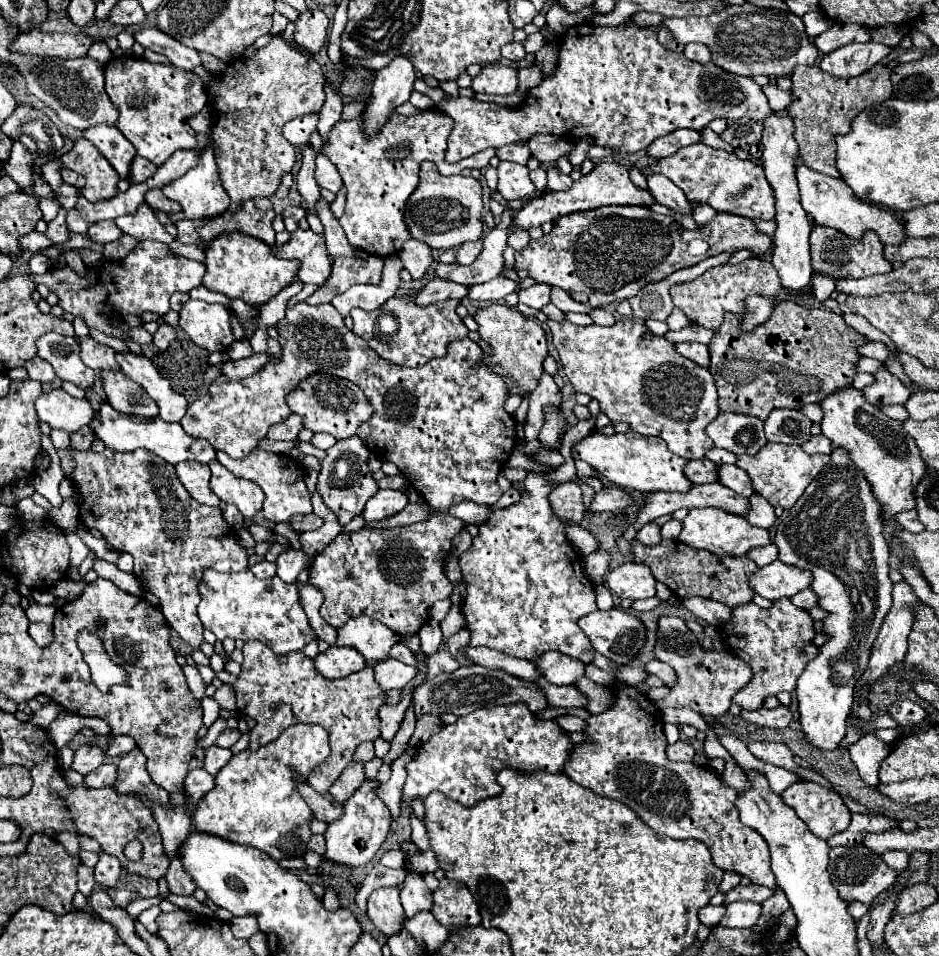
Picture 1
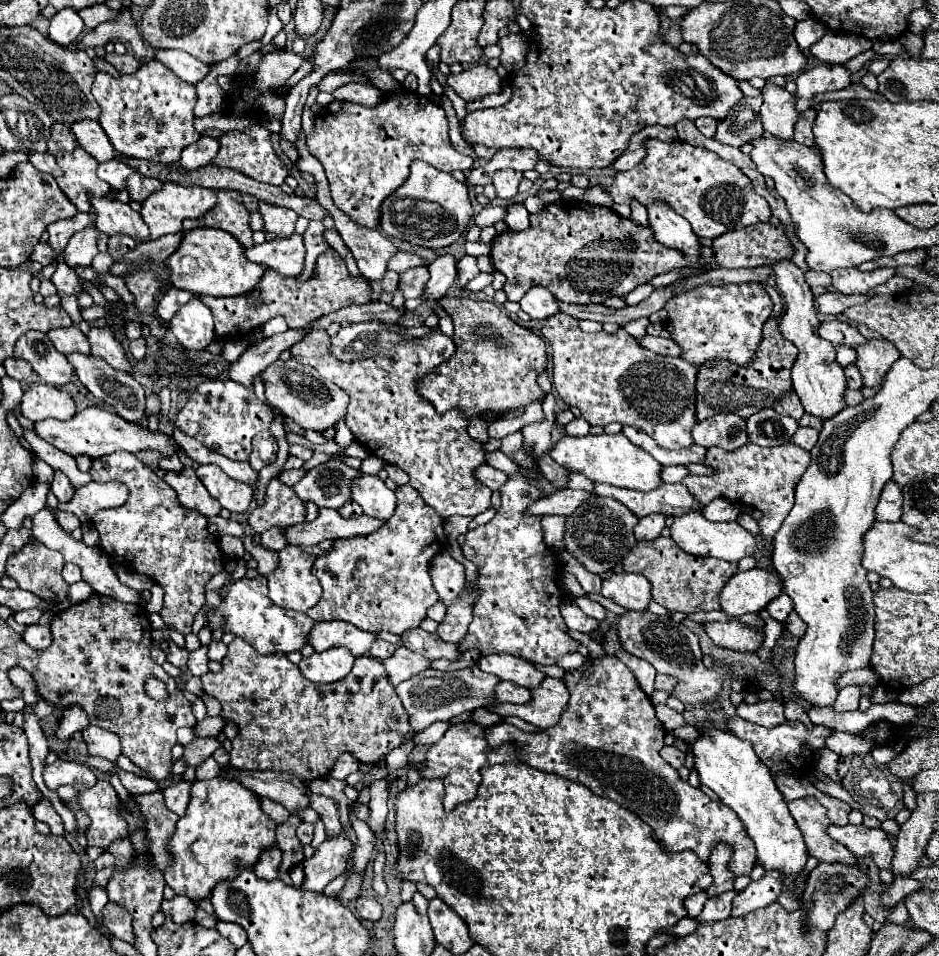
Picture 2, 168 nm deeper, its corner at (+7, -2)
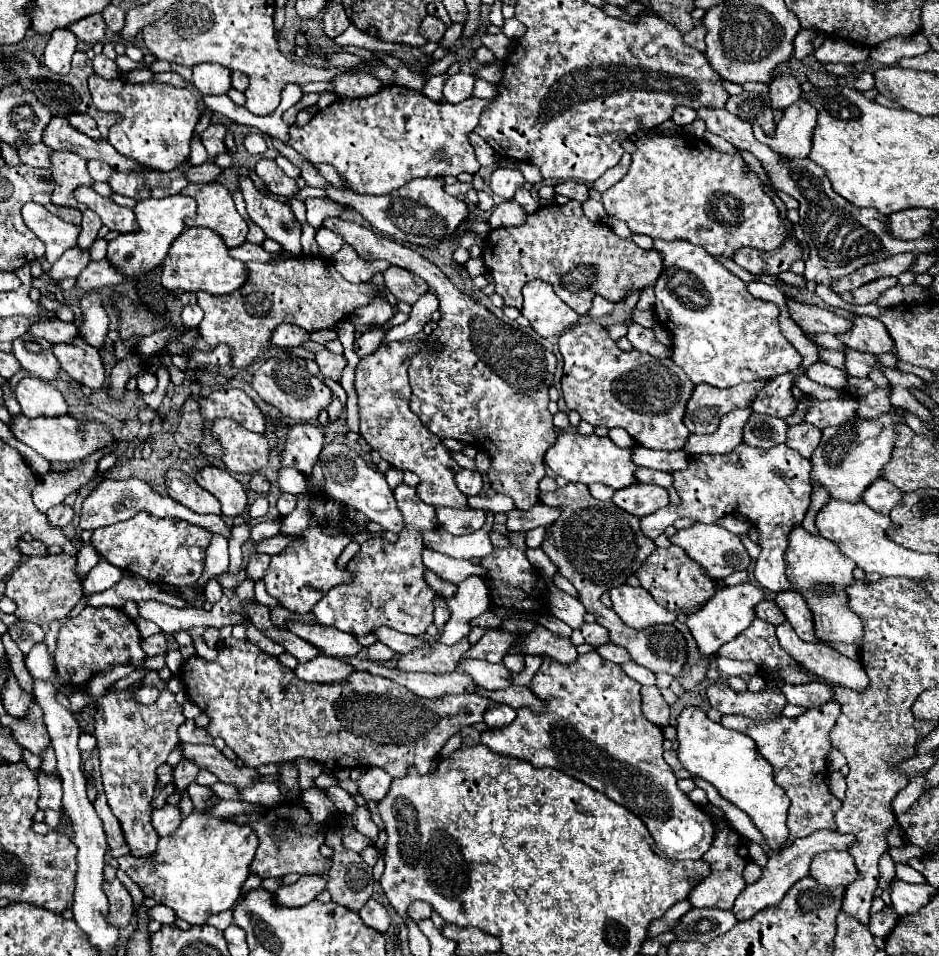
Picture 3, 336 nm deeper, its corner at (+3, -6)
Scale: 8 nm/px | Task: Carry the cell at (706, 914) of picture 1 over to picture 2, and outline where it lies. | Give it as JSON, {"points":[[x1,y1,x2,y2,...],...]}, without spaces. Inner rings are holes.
{"points":[[685,917,685,919,681,919,681,921,677,923,677,927,673,927,671,931,665,931,665,933,671,933,671,935,677,935,677,937,683,937,683,935,693,933,695,927,697,927,695,917]]}

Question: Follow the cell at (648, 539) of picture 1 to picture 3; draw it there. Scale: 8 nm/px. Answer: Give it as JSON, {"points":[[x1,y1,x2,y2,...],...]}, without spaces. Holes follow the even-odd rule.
{"points":[[741,443,729,455,695,455,683,471,671,471,673,487,681,495,679,505,667,505,641,519,641,531,649,539,657,539,669,525,681,517,699,523,717,523,723,515,743,515,759,527,761,555,755,563,755,579,769,591,789,591,793,585,785,575,783,551,789,547,791,527,799,525,811,503,811,467,809,459,797,455,787,445,759,449]]}

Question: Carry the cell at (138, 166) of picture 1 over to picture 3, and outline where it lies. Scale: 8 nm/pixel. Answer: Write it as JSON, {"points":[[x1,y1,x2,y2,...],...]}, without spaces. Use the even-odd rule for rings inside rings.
{"points":[[87,161,87,167,89,167,89,175,95,179,95,181,107,181,113,173,113,169,107,165,107,163,101,163,101,161]]}

